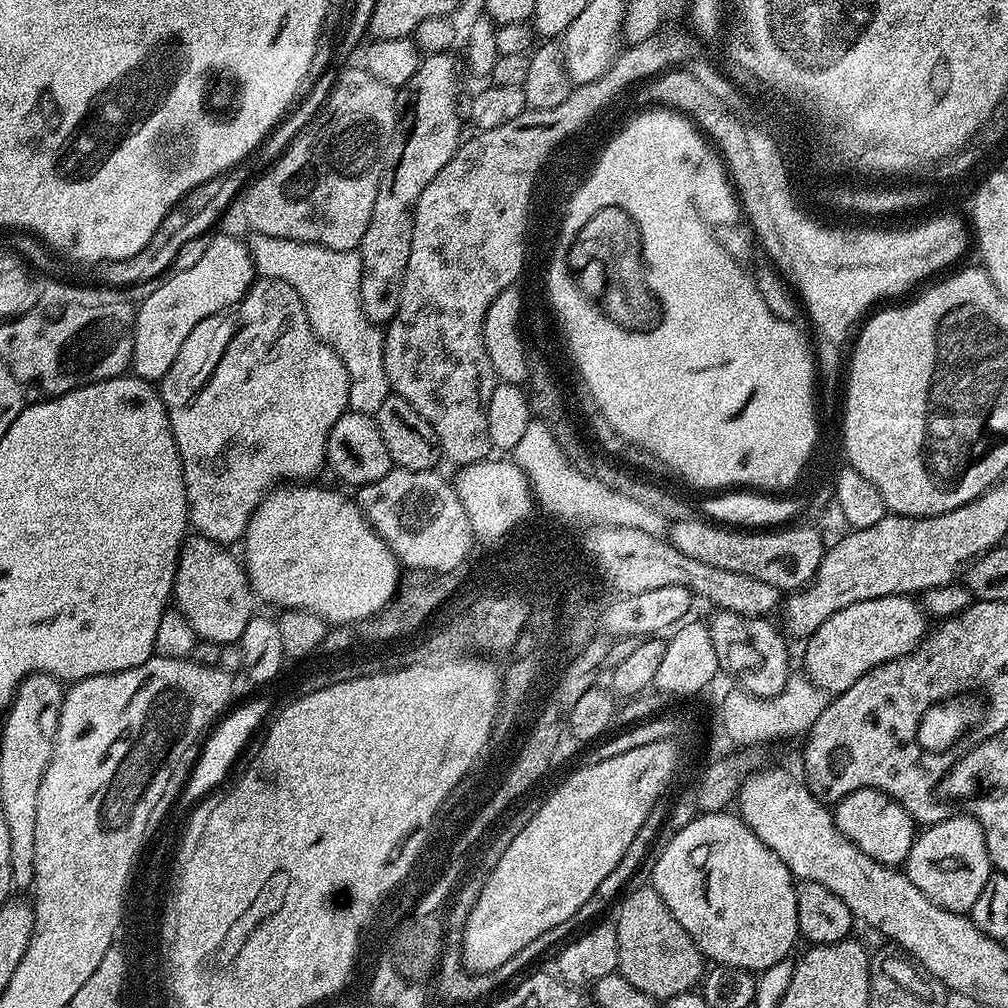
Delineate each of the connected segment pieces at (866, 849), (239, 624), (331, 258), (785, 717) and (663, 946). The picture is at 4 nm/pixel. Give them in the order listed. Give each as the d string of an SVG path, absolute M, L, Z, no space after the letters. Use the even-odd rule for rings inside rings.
M863 788L842 798L835 805L834 815L838 830L842 830L842 834L850 838L850 842L854 842L854 846L858 846L862 854L870 854L874 862L903 865L910 854L910 846L918 835L918 824L912 819L912 815L898 801L876 788Z
M192 534L185 539L180 547L180 557L176 567L176 577L172 583L172 600L174 607L194 626L197 637L209 640L218 645L234 644L242 638L242 630L246 630L246 622L254 615L252 600L254 593L248 581L248 573L244 571L241 561L231 556L229 549L223 544L199 534Z
M252 232L249 237L247 237L246 243L256 267L257 277L286 282L286 286L290 286L294 290L294 294L298 294L298 298L302 298L306 318L310 322L314 334L323 344L330 346L330 350L334 350L334 354L338 354L342 366L346 366L348 385L350 386L349 409L375 417L382 402L386 402L390 389L384 365L384 332L381 325L370 322L370 318L366 318L366 310L362 310L362 258L359 251L330 250L326 246L318 246L310 242L298 242L290 238L270 238L266 234L257 232Z
M792 674L789 675L788 685L773 696L755 696L743 690L735 690L727 695L724 704L724 722L727 724L728 733L732 733L736 740L750 740L754 746L772 744L775 740L792 740L795 736L803 737L808 729L814 726L814 722L818 722L818 714L826 710L829 699L829 693L823 692L810 677Z
M646 884L635 888L627 891L621 899L623 902L616 918L618 971L638 990L663 1002L676 994L691 991L703 979L706 958L690 934L686 934L682 924L674 918L656 888Z

